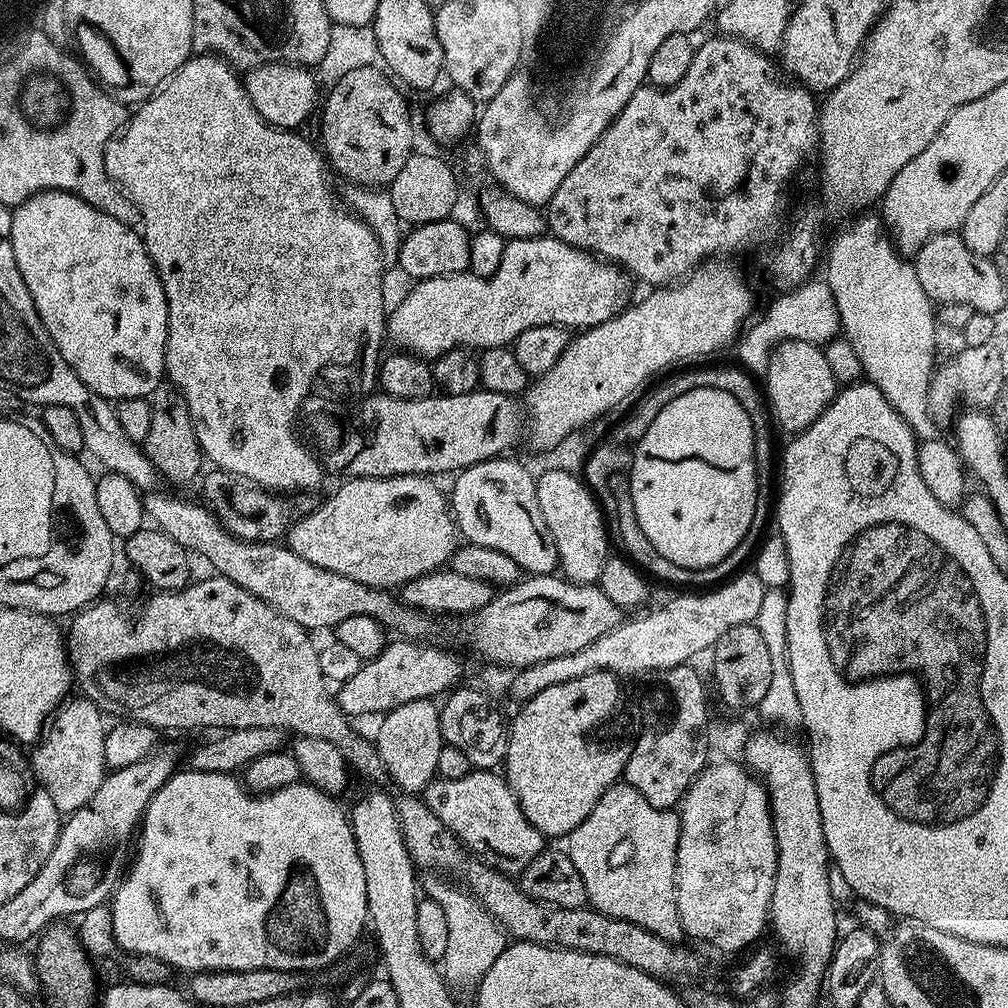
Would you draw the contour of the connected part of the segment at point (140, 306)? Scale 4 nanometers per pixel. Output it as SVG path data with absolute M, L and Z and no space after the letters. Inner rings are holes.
M38 192L30 196L25 204L15 205L12 214L12 235L10 243L14 250L14 262L18 262L18 270L26 282L26 290L30 290L30 298L34 298L34 306L54 342L58 346L58 354L66 358L70 370L94 390L102 398L113 402L126 398L148 398L165 379L164 355L166 354L166 338L168 337L168 311L166 310L166 294L162 290L162 282L156 273L154 262L144 245L143 235L133 225L118 222L118 218L110 218L110 214L102 214L102 210L94 210L82 198L69 192Z

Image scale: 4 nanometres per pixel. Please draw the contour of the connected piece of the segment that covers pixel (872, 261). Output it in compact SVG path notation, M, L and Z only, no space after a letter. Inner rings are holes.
M860 216L836 241L832 249L827 249L826 264L828 273L826 279L830 291L841 315L843 339L854 346L855 352L864 367L864 376L898 410L900 417L910 426L917 441L935 440L938 436L938 425L928 407L928 397L932 394L932 373L937 367L936 332L938 321L934 311L934 302L922 290L922 282L918 282L916 265L911 259L897 252L892 237L888 235L883 219L876 216Z

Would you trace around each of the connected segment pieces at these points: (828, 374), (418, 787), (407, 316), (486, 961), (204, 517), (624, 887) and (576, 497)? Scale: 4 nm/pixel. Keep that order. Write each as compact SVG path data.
M786 340L773 349L768 372L762 376L762 384L766 389L766 404L771 419L779 431L781 428L787 434L805 432L822 415L838 391L823 347L804 341Z
M435 699L415 700L406 702L406 706L398 706L394 710L383 713L379 717L380 729L374 735L374 743L378 754L382 758L382 766L386 766L389 781L394 785L397 784L404 794L423 793L424 787L430 781L437 779L436 767L438 766L438 754L443 750L445 742L440 725L440 708Z
M551 234L529 240L510 240L504 246L502 266L498 266L493 276L473 276L471 271L466 271L459 276L417 280L411 285L408 297L393 312L391 309L386 320L387 339L391 343L393 340L397 349L414 356L437 358L456 349L503 348L515 342L522 330L534 326L558 324L569 330L583 330L619 316L633 299L629 273L621 265L607 259L599 260L596 257L599 255L581 248L555 240Z
M428 874L422 880L422 892L427 899L438 902L446 914L446 954L442 961L442 975L451 991L461 997L471 997L480 987L482 978L504 953L510 940L499 921L480 904L467 887L451 884L440 874Z
M149 491L143 497L144 515L157 529L174 538L189 553L197 552L205 556L212 563L213 573L242 586L242 590L254 594L286 618L298 622L298 626L309 630L335 630L338 622L354 618L354 614L366 614L384 625L385 629L392 631L393 628L401 637L427 637L424 635L428 632L429 617L408 607L391 591L367 588L362 586L362 582L354 582L354 578L334 574L334 570L322 570L322 566L314 566L314 562L298 558L298 554L283 543L255 544L253 540L239 540L233 532L224 528L203 503L187 504L180 496L170 496L160 491Z
M618 782L614 786L610 786L610 790L606 790L606 794L602 794L602 798L598 798L598 806L594 806L594 810L590 810L590 814L586 814L583 822L566 837L566 844L568 844L566 845L566 851L569 858L574 862L574 867L578 870L578 874L582 874L582 882L586 882L588 904L592 908L604 915L609 915L610 918L625 919L626 922L636 923L638 926L652 931L658 938L675 944L685 939L684 927L678 918L678 906L676 905L676 855L678 854L679 837L680 818L673 809L650 806L650 802L646 802L646 798L642 798L642 794L638 794L638 790L634 790L634 786Z
M548 470L536 477L536 493L538 510L542 510L542 518L546 518L550 534L554 534L554 546L558 546L559 571L564 579L575 584L596 584L610 555L610 532L592 489L575 472Z

